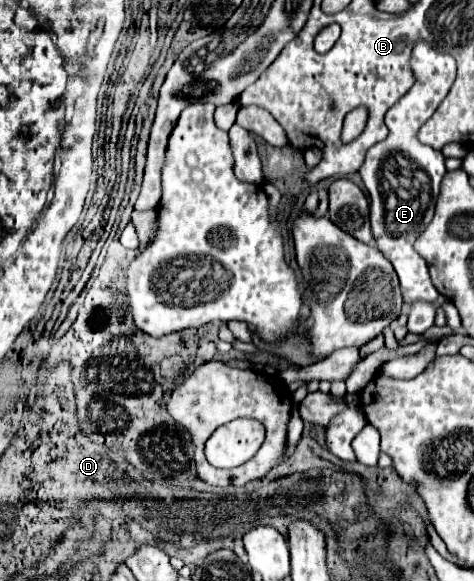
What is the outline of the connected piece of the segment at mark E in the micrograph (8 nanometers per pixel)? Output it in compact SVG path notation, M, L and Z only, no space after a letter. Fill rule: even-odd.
M418 39L412 49L410 69L416 81L410 87L410 91L394 107L390 107L390 111L387 111L386 125L390 129L388 137L376 143L366 153L366 161L360 167L360 175L370 197L372 233L378 243L378 249L390 259L390 263L398 273L406 307L418 301L432 303L440 295L430 281L426 261L414 249L414 241L432 221L434 205L440 193L440 181L446 173L446 167L444 167L444 155L440 151L422 145L416 135L418 129L424 125L424 121L436 111L440 101L448 95L456 77L456 61L452 55L436 51L426 39ZM386 175L398 181L398 185L392 185L392 181ZM402 181L410 181L410 185L400 185Z

